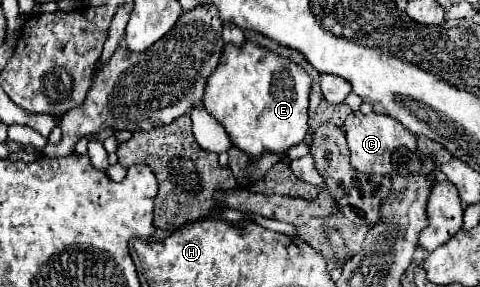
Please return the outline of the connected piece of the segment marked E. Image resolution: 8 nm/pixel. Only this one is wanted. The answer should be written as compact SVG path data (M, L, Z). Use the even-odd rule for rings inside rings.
M243 42L241 48L231 50L229 56L227 56L227 46L233 44L225 44L223 58L219 60L215 74L207 78L205 96L203 96L205 110L227 130L233 144L241 150L247 150L247 154L263 154L263 150L287 152L291 146L303 142L309 132L307 106L309 106L309 92L311 92L311 76L299 64L277 56L271 50L261 48L259 44Z

